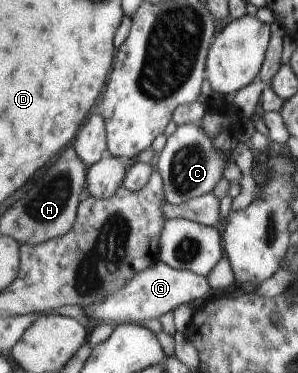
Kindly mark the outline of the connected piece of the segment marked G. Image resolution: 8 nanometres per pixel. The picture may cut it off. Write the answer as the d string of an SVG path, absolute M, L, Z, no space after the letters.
M161 260L154 263L148 270L140 271L131 282L126 283L120 291L116 289L112 295L108 295L104 301L96 303L96 305L86 305L81 307L88 317L92 317L94 321L101 323L136 323L143 324L150 319L162 317L168 311L173 312L178 305L188 303L197 299L203 301L213 293L207 277L202 277L194 271L184 271L169 267Z

